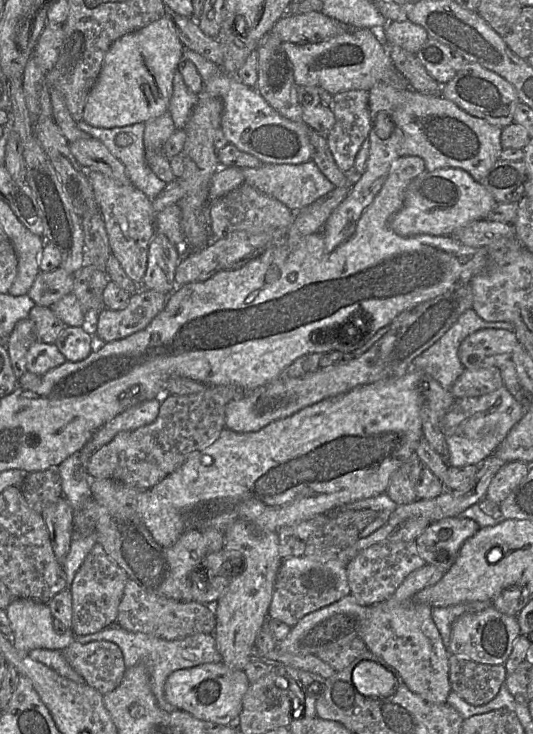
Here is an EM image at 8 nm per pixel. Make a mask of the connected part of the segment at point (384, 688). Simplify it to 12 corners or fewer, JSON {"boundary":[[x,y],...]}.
{"boundary":[[370,660],[352,671],[356,689],[385,698],[397,688],[391,671]]}

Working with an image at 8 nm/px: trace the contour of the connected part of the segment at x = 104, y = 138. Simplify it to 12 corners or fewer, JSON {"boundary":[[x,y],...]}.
{"boundary":[[144,122],[77,127],[100,140],[126,167],[134,186],[153,201],[165,188],[149,166]]}

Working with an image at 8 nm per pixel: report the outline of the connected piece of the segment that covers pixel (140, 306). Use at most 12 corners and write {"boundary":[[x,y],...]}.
{"boundary":[[131,294],[124,309],[103,308],[94,337],[101,342],[145,329],[169,295]]}

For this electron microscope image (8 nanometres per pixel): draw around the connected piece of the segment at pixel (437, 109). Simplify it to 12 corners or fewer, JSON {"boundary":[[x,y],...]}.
{"boundary":[[406,89],[399,156],[481,183],[502,128],[441,94]]}

